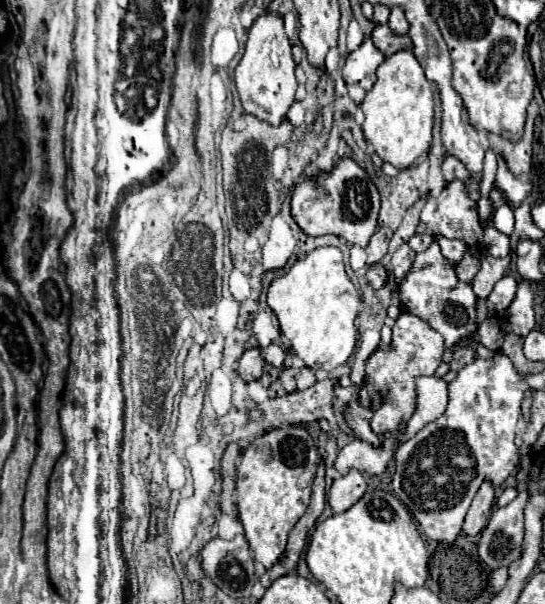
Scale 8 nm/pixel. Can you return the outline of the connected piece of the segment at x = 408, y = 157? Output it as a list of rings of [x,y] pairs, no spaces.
[[[398,51],[384,59],[376,71],[378,81],[366,93],[360,109],[364,111],[362,131],[368,143],[384,163],[396,169],[410,167],[418,157],[430,151],[432,125],[434,125],[434,91],[428,83],[424,69],[412,51]]]

